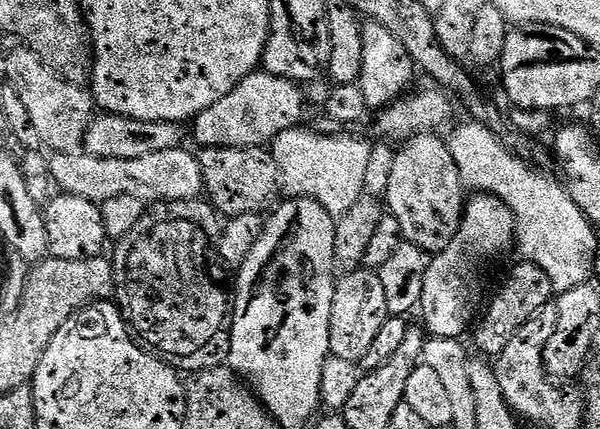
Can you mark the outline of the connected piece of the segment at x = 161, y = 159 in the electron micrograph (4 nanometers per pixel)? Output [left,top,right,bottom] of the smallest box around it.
[49,148,205,204]

